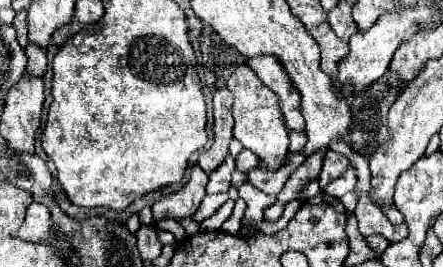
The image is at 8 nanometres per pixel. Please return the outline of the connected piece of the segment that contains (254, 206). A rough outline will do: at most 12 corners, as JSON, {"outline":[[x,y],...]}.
{"outline":[[252,184],[238,188],[246,202],[242,224],[262,222],[262,210],[278,198]]}

